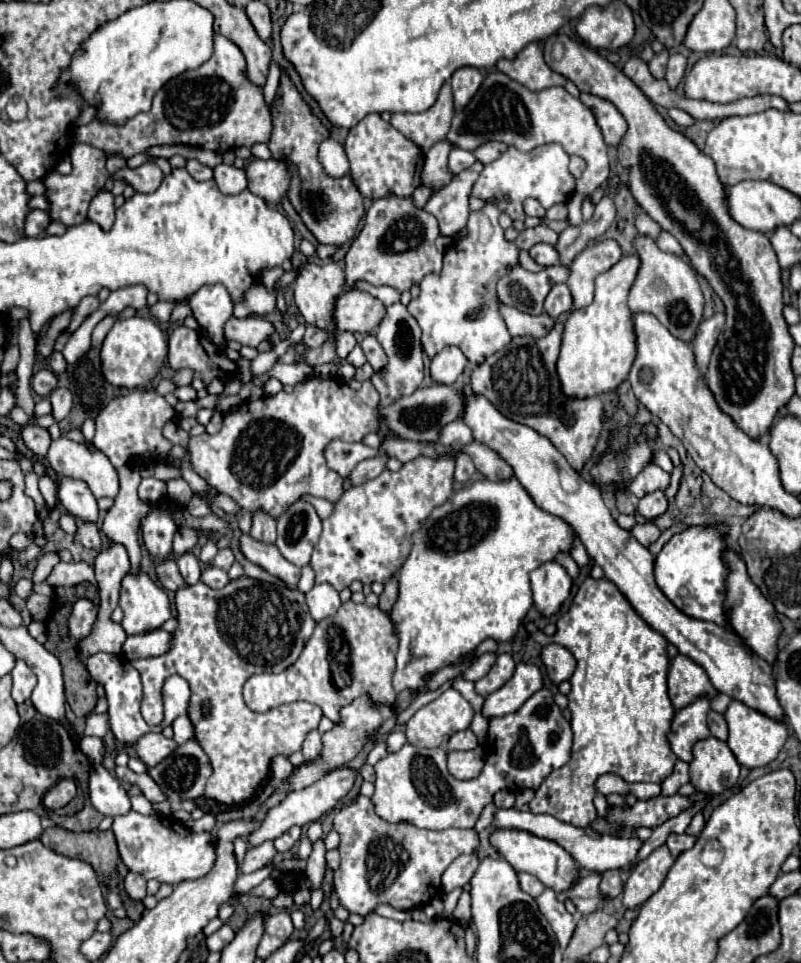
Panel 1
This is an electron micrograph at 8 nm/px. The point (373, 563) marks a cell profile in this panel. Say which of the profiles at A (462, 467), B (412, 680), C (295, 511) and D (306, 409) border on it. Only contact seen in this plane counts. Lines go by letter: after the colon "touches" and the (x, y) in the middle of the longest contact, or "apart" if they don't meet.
A: touches (454, 466)
B: touches (418, 528)
C: touches (316, 542)
D: touches (339, 497)

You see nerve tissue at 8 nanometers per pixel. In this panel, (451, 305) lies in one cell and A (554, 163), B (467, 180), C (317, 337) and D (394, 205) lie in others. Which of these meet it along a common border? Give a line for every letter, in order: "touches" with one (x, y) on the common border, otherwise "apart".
A: touches (495, 205)
B: touches (467, 218)
C: apart
D: touches (434, 273)

